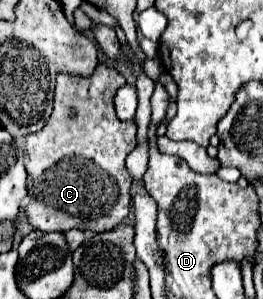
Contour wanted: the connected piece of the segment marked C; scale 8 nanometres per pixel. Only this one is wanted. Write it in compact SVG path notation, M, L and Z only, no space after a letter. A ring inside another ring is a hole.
M98 64L92 78L68 78L68 74L58 74L52 116L42 130L26 136L28 196L24 210L34 228L42 232L66 232L72 228L102 232L112 230L130 214L132 178L126 172L124 160L136 148L136 122L120 122L114 114L114 94L124 84L124 76L106 64Z

